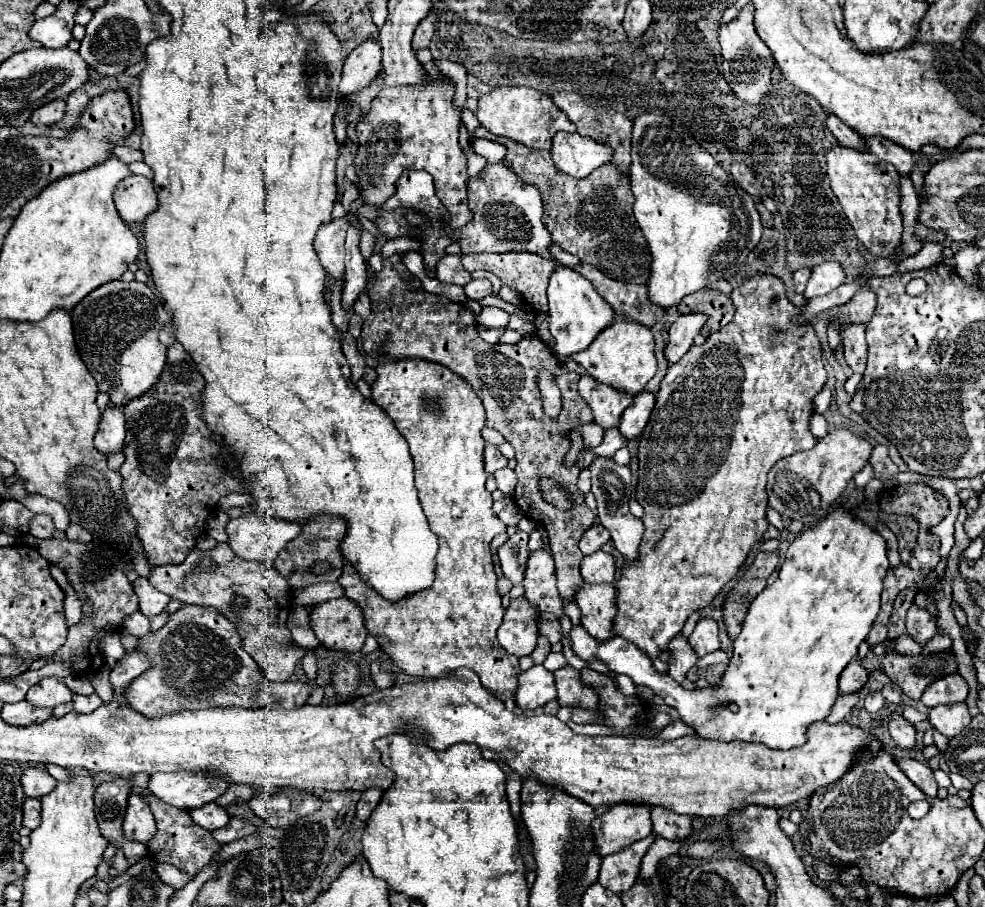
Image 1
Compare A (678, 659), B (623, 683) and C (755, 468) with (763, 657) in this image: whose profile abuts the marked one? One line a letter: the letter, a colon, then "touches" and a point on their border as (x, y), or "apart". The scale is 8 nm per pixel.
A: touches (673, 678)
B: touches (627, 676)
C: touches (635, 646)

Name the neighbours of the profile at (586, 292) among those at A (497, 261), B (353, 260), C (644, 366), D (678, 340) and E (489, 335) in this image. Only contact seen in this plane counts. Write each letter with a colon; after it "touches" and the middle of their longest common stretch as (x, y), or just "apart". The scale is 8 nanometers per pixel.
A: touches (547, 289)
B: apart
C: touches (595, 338)
D: apart
E: apart

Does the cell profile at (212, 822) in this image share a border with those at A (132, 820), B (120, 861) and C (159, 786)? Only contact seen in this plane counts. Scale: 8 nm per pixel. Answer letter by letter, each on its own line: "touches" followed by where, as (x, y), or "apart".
A: apart
B: apart
C: touches (201, 806)

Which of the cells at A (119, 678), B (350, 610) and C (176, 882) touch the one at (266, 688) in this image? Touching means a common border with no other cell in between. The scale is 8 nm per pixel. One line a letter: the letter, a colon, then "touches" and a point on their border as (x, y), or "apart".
A: touches (138, 674)
B: apart
C: apart

